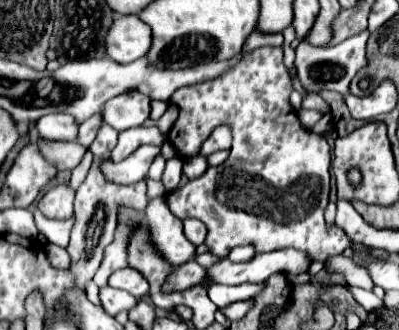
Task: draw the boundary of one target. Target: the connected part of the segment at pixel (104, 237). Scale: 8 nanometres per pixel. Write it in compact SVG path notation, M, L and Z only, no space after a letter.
M91 167L85 181L81 183L81 187L77 189L75 195L75 227L71 233L71 241L67 247L67 253L71 255L71 271L75 271L75 279L79 279L79 285L85 287L85 283L89 279L93 279L99 263L101 263L101 255L103 249L113 241L113 233L115 233L115 225L117 225L117 211L121 205L127 207L135 207L139 211L143 211L149 203L147 197L147 183L139 181L135 185L117 185L105 179L105 175L101 173L99 167Z

